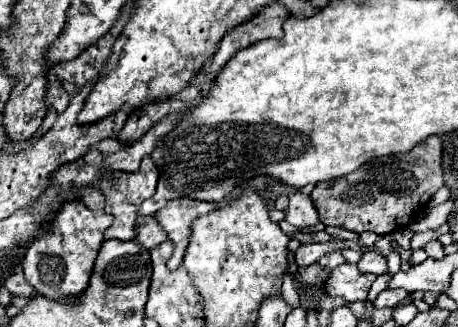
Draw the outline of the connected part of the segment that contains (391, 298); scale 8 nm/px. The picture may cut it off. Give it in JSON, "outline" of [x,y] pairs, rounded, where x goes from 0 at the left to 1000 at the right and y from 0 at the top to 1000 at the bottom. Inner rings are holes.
{"outline":[[[847,881],[838,893],[830,893],[817,917],[817,942],[843,942],[843,936],[865,936],[873,930],[882,911],[891,905],[891,893],[882,881]]]}

